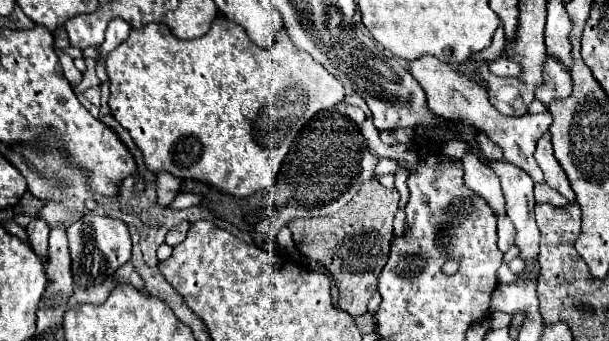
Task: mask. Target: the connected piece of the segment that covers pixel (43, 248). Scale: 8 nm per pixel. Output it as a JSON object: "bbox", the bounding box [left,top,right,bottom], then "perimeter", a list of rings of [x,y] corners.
{"bbox":[25,216,49,262],"perimeter":[[[37,216],[37,218],[33,218],[29,222],[29,226],[25,230],[27,230],[29,244],[35,250],[35,254],[39,254],[47,262],[49,260],[49,242],[47,242],[47,238],[49,238],[49,224],[41,216]]]}

